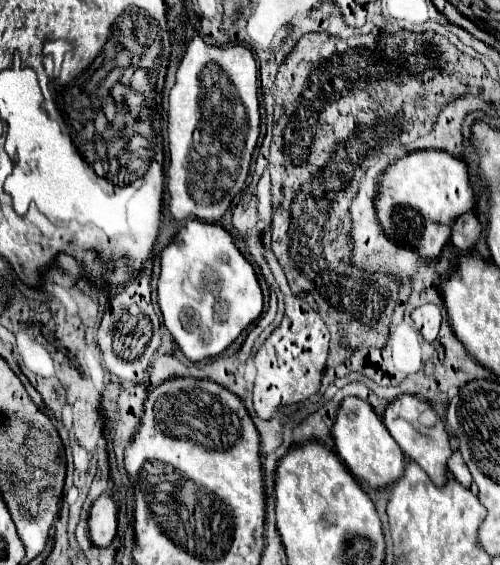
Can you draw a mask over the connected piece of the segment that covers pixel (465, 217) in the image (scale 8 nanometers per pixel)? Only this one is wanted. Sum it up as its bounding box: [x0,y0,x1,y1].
[452,212,482,250]

